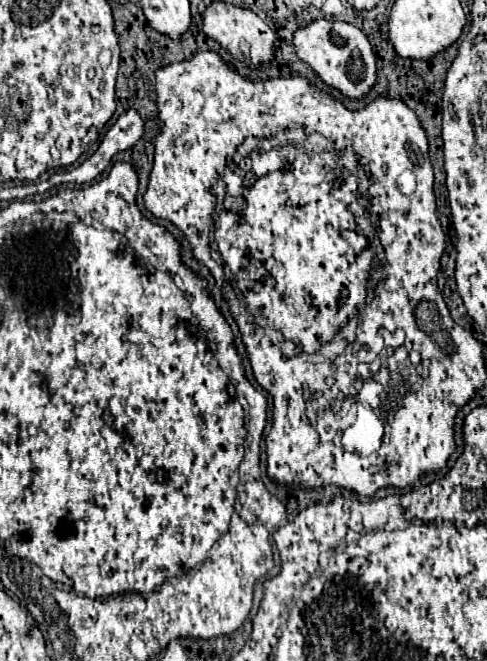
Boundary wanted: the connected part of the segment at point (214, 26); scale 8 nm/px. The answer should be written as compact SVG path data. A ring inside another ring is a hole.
M214 1L204 11L204 33L216 39L222 47L226 47L238 61L248 61L252 65L258 65L274 57L274 31L252 9L236 7L224 1Z

